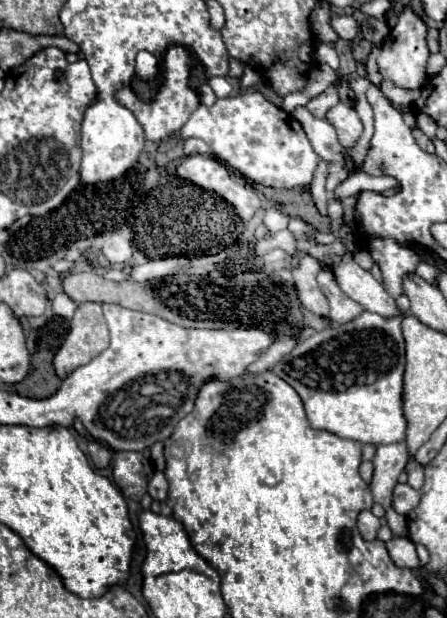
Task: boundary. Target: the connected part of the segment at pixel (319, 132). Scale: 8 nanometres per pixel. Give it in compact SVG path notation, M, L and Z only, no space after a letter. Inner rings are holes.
M297 107L293 117L301 123L307 139L313 145L313 151L327 163L343 161L347 149L339 143L335 127L327 119L315 119L305 107Z

